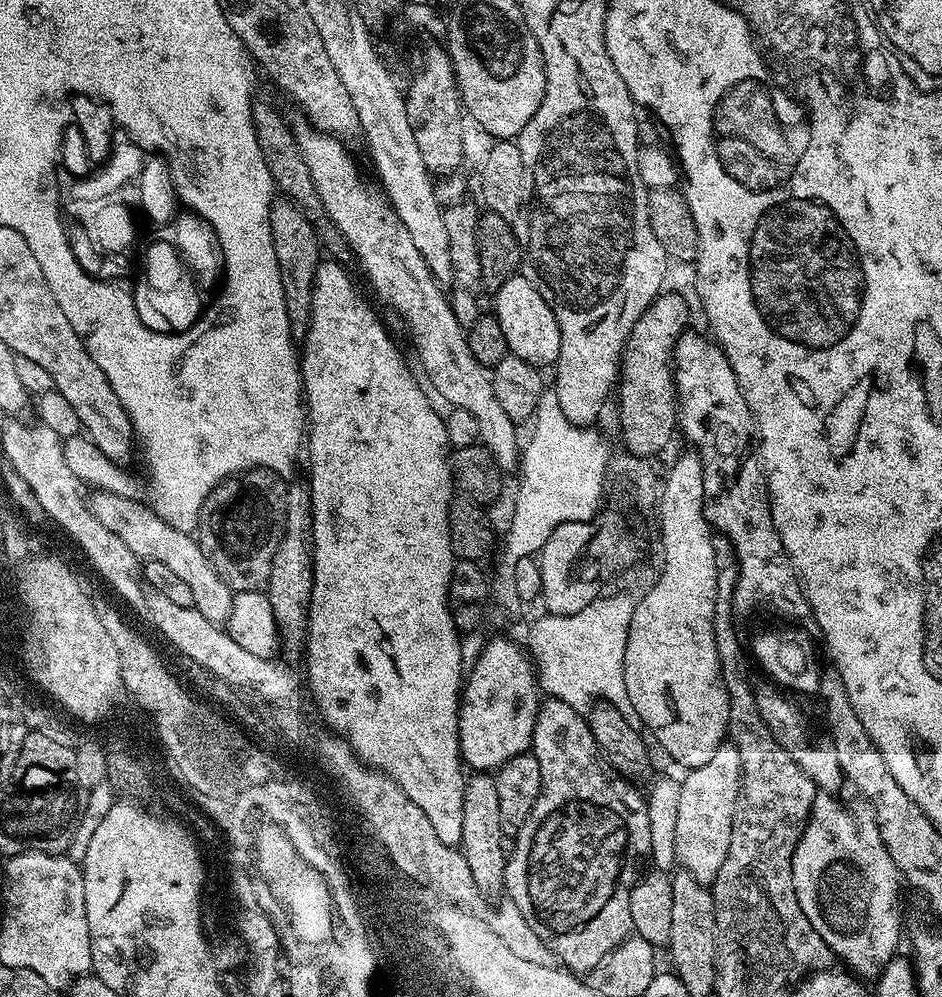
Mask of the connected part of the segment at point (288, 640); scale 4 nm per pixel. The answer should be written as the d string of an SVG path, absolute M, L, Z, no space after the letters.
M293 483L289 487L284 536L278 542L278 550L274 550L266 591L282 637L282 652L292 660L299 656L301 659L306 648L308 603L312 593L312 494L307 483Z

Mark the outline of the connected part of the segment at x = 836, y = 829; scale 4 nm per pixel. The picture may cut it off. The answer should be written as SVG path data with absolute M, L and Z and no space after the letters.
M832 794L817 795L816 801L812 804L812 812L808 815L808 823L804 825L804 830L800 833L800 841L796 843L796 849L792 855L792 881L794 882L794 894L798 894L798 906L802 906L802 914L806 914L806 918L810 918L810 926L814 926L814 930L818 930L818 934L824 939L826 946L831 949L833 957L840 959L841 956L849 964L847 967L857 977L875 978L879 976L892 957L897 955L899 949L896 948L900 944L900 906L897 889L900 884L902 885L902 877L894 866L894 862L882 842L876 821L872 819L871 815L864 814L860 821L856 821L855 814L846 805L839 804Z

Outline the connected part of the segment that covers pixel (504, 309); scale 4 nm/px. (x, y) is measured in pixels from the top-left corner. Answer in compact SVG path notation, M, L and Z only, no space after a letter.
M522 274L506 278L506 282L495 289L494 296L494 314L498 318L498 326L502 326L509 353L522 358L522 362L537 366L555 365L558 350L562 346L562 334L558 330L558 318L554 318L554 310L546 306L546 298L542 298L542 294L538 294L538 290L530 286Z

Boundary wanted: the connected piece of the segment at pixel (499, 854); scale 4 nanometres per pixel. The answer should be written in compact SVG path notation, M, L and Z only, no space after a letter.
M480 770L469 775L464 782L462 794L462 838L459 850L466 858L466 866L470 866L470 874L474 874L474 882L481 893L500 892L504 886L504 861L506 859L506 829L502 822L502 814L498 814L498 786L495 775Z

